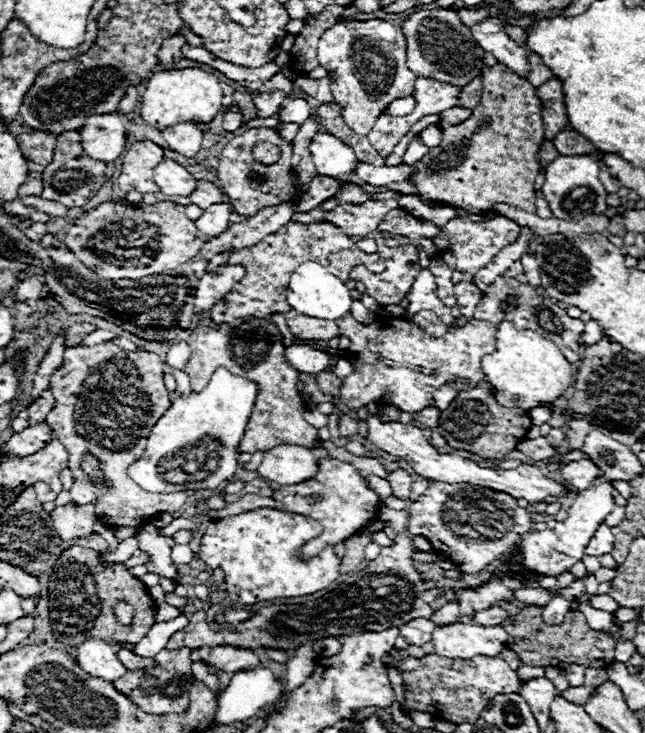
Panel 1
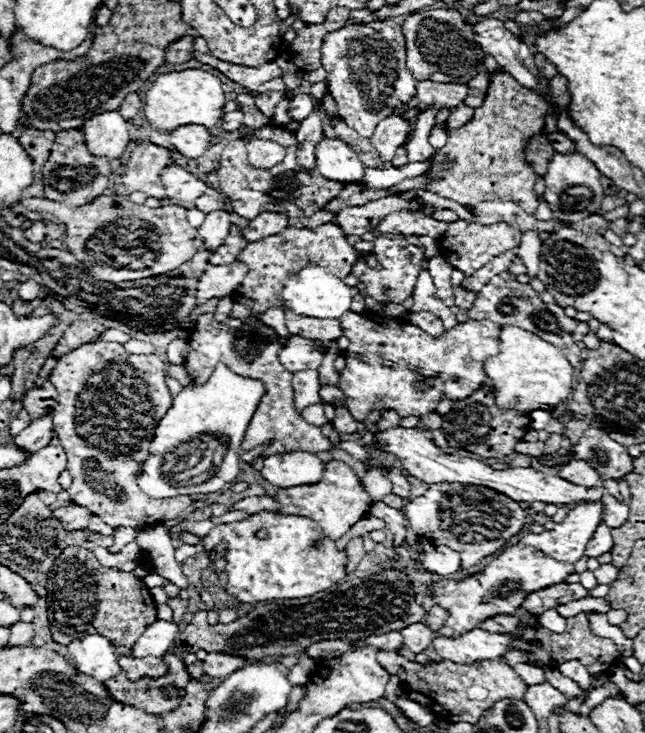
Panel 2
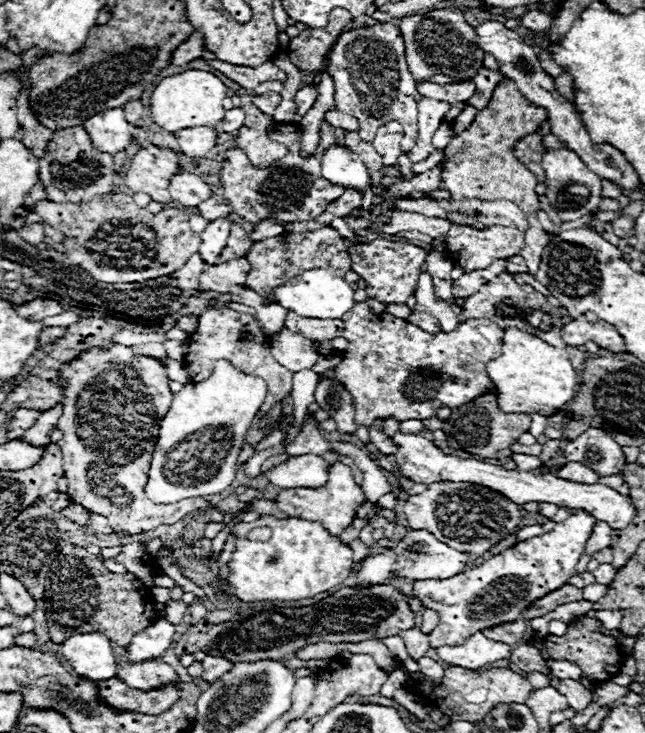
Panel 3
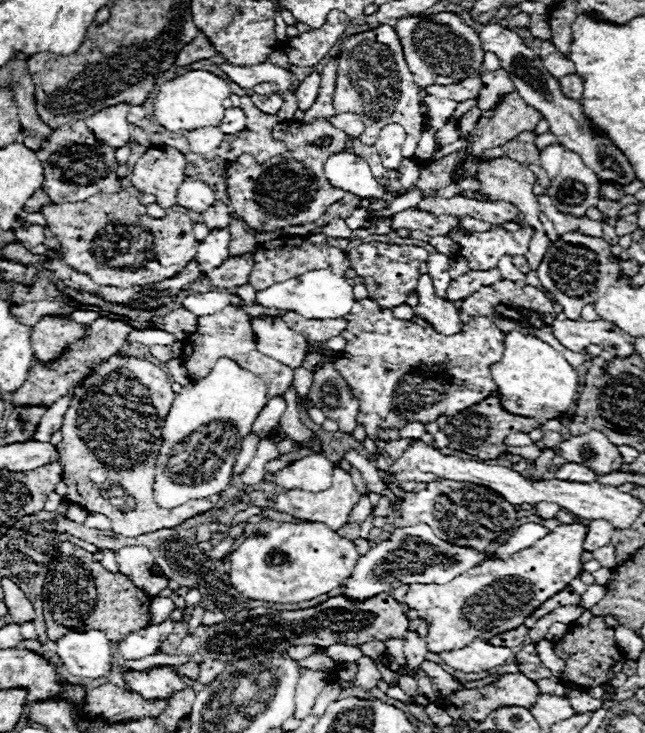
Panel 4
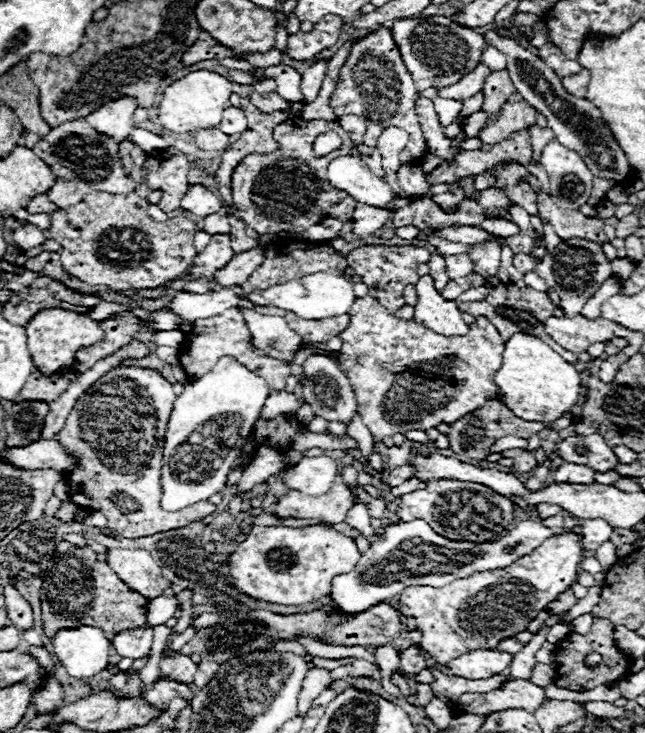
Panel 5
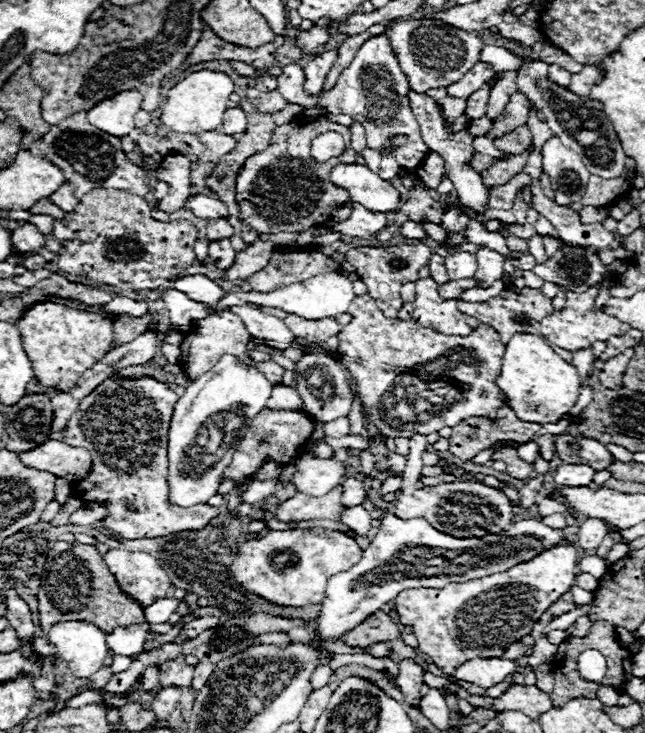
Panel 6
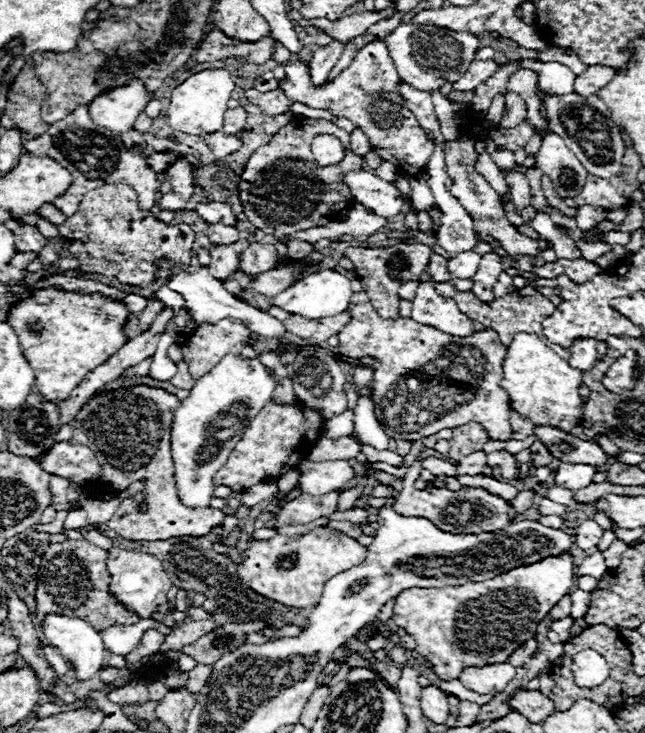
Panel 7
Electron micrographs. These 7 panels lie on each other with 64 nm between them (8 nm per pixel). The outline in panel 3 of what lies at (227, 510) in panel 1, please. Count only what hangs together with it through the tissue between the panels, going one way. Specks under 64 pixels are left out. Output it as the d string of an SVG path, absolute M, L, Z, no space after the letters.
M256 500L256 502L248 504L248 506L250 506L254 512L264 514L264 516L276 516L278 519L288 518L288 516L278 510L278 508L276 508L276 504L274 504L274 502L270 502L270 500Z

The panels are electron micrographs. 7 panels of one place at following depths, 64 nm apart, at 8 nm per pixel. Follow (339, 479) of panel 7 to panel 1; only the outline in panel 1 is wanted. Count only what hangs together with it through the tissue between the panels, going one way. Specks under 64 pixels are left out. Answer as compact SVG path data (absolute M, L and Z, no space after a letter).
M294 444L276 446L264 454L264 460L256 472L268 482L290 486L314 478L318 472L318 460L308 448Z

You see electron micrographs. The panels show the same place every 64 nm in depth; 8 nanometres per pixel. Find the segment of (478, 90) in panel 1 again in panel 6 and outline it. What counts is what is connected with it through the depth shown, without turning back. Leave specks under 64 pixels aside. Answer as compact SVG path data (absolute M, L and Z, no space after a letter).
M504 72L504 74L502 74L502 80L500 80L500 82L496 84L496 88L490 92L490 100L488 100L488 108L486 108L486 116L488 116L490 120L496 120L496 118L502 114L508 98L510 98L510 94L518 90L518 86L516 86L516 76L518 76L516 72Z

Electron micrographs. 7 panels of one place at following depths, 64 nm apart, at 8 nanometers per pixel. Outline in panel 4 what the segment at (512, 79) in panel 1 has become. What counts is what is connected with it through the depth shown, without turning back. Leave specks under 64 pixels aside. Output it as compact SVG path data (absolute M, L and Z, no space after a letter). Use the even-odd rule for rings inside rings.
M512 92L498 108L494 108L494 112L482 112L474 132L464 136L470 142L466 152L480 156L486 148L496 148L520 132L532 132L540 120L542 114L530 108L518 92ZM502 156L498 160L482 164L476 178L480 180L480 194L490 196L492 200L506 200L514 204L535 230L543 229L539 220L538 198L532 192L536 176L524 164L506 160Z

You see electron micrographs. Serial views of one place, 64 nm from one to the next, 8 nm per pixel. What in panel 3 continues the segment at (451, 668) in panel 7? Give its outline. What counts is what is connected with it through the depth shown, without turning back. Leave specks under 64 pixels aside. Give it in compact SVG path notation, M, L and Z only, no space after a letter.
M576 512L568 520L558 522L552 532L526 540L526 544L516 544L450 580L414 582L412 596L418 598L424 608L430 608L440 616L438 626L428 634L430 646L460 646L474 632L522 618L522 612L530 604L548 592L562 588L568 584L568 578L576 574L576 564L584 554L590 528L594 528L594 518L584 512Z

